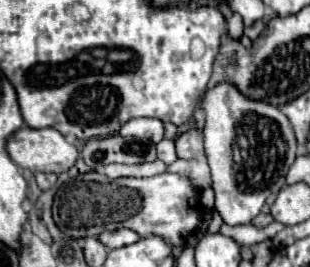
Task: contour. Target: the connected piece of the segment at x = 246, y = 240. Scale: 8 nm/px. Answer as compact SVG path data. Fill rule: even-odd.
M273 221L273 223L271 223L269 227L265 227L265 229L257 229L257 227L253 227L253 225L235 225L235 227L231 227L231 225L227 225L227 223L221 225L221 233L235 237L241 245L261 243L261 241L267 239L267 237L275 237L281 229L283 229L283 225L281 225L279 221Z

